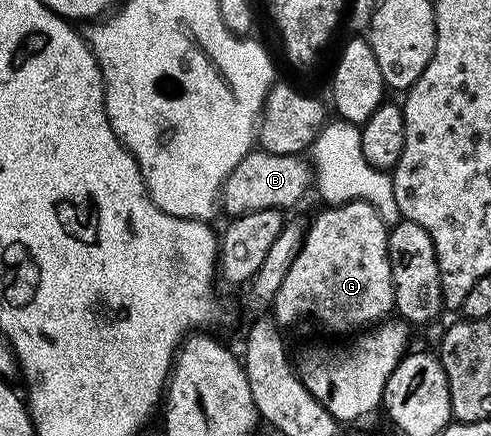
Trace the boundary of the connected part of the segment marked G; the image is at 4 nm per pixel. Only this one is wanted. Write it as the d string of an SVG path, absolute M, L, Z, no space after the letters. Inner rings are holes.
M360 199L352 203L327 205L322 209L324 211L315 220L310 220L301 253L297 253L297 261L293 261L289 273L285 273L285 281L281 281L281 289L277 289L273 318L283 329L312 319L317 326L324 327L335 335L350 336L352 333L370 329L376 323L382 323L395 311L393 273L389 269L387 248L389 227L381 221L373 205Z

